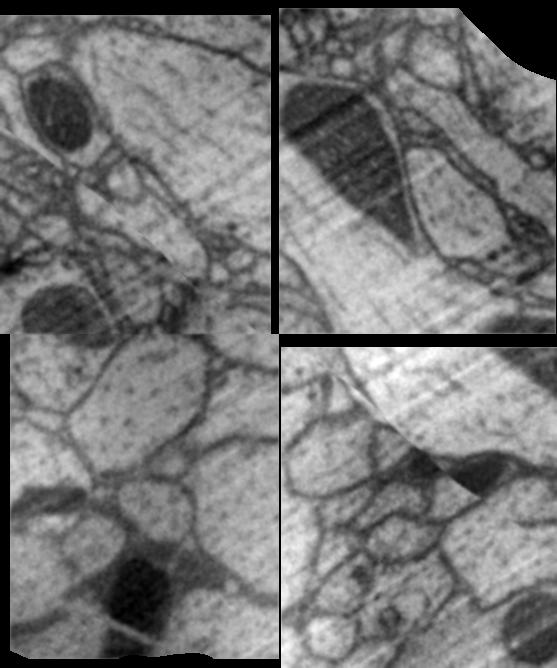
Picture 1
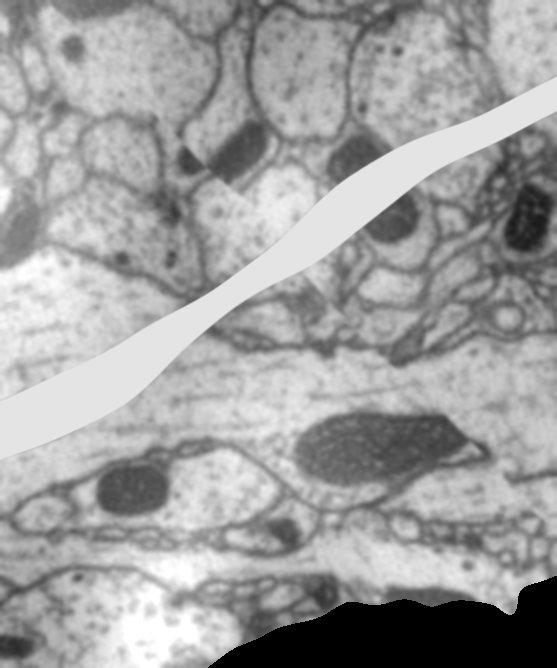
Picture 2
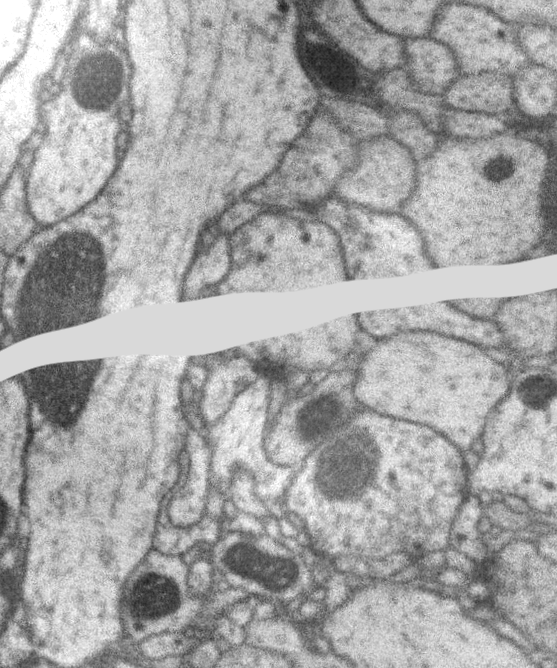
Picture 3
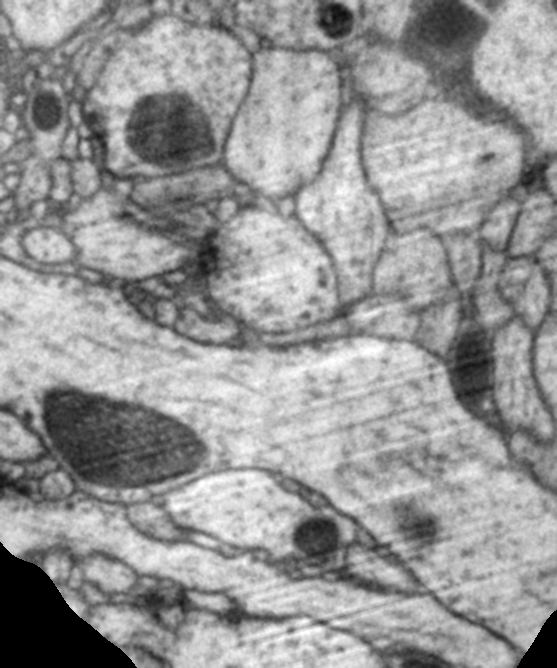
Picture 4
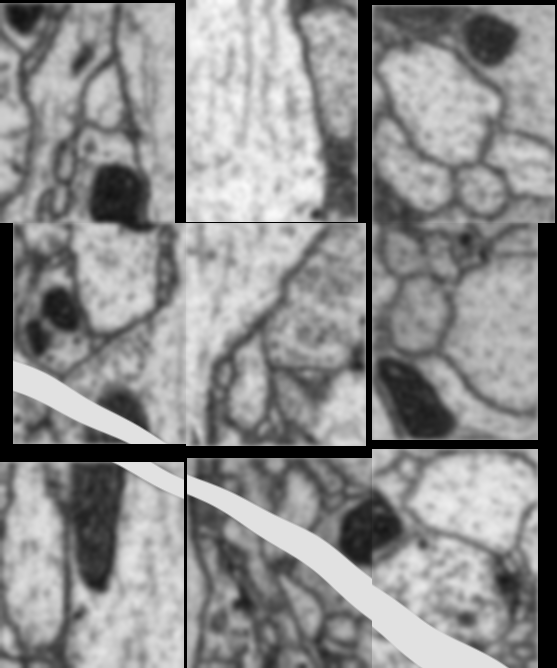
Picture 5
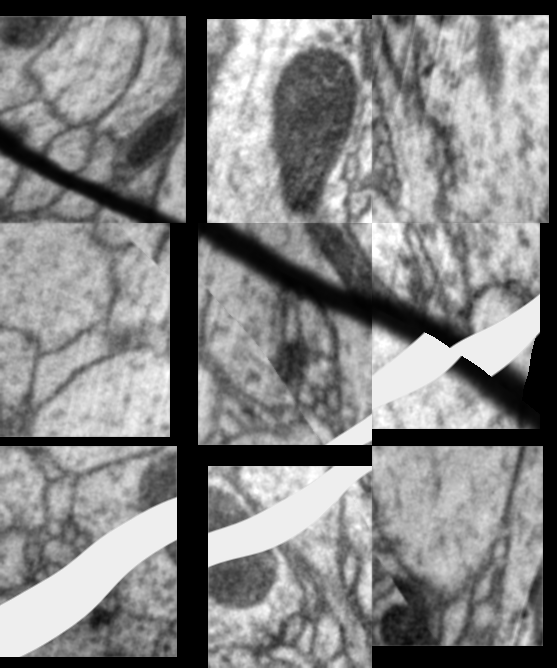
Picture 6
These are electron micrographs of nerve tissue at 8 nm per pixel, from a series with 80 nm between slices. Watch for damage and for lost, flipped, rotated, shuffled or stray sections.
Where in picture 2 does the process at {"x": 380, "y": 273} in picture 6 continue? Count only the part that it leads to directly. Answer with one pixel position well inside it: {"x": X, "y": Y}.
{"x": 185, "y": 497}

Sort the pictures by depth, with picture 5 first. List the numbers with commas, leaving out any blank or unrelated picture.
5, 2, 3, 4, 1, 6

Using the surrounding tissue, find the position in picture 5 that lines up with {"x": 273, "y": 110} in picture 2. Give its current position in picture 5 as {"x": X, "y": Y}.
{"x": 437, "y": 458}

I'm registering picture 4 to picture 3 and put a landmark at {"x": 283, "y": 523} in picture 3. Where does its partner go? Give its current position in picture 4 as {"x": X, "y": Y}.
{"x": 92, "y": 152}

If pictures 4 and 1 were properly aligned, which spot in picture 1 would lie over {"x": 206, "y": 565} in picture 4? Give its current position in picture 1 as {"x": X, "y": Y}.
{"x": 492, "y": 155}

